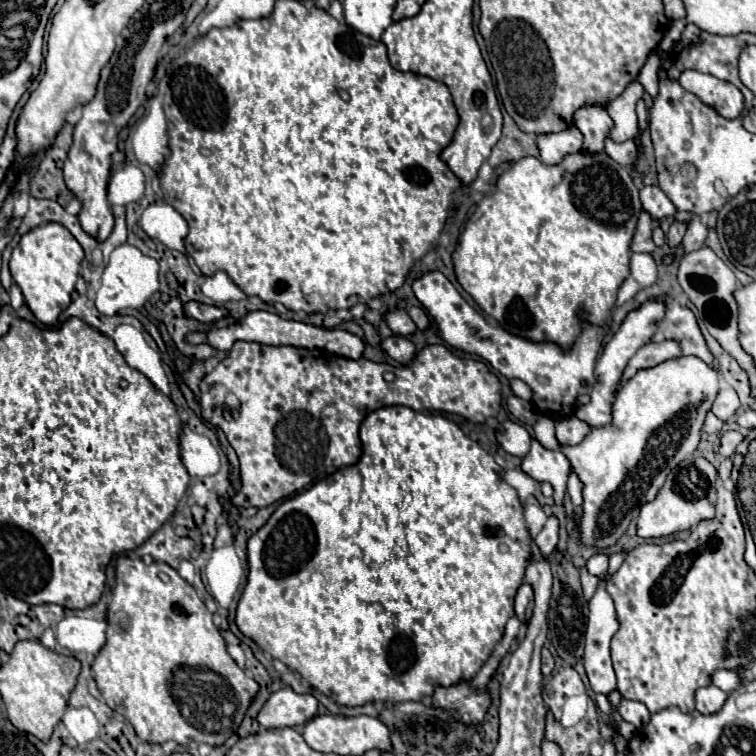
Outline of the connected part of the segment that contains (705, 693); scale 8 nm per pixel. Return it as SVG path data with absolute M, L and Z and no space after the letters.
M704 686L696 690L696 710L702 714L714 714L724 706L724 700L728 698L728 694L716 686Z

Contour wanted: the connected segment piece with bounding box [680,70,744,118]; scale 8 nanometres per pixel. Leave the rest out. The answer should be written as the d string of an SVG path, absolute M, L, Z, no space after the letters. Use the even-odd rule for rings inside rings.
M684 70L680 76L680 84L696 94L702 102L716 108L724 118L738 118L744 108L742 92L720 78L714 78L712 74L696 72L696 70Z

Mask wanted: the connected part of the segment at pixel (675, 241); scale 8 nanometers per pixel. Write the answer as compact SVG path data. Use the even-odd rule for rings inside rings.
M674 220L674 222L670 224L670 230L668 230L668 242L670 242L670 246L678 246L678 244L680 244L680 240L682 240L682 236L684 236L684 232L686 232L686 226L688 226L688 224L678 222L678 220Z

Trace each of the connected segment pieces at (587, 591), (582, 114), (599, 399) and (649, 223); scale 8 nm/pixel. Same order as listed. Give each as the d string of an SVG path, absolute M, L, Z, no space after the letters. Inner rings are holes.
M582 568L580 570L580 578L582 578L582 590L584 590L584 598L586 600L590 600L592 596L594 596L594 592L596 592L596 588L598 588L598 578L596 576L590 576L588 572L586 572L586 568Z
M588 104L576 110L574 126L584 134L584 150L600 152L604 148L604 138L610 134L612 118L600 104Z
M646 302L638 310L634 310L634 312L630 312L626 316L620 330L612 336L612 340L604 346L602 356L596 360L596 368L594 368L596 384L594 384L594 388L590 392L590 402L576 410L576 416L580 420L584 420L590 426L604 426L604 424L608 424L612 420L610 412L612 412L612 402L614 402L614 394L616 394L616 386L620 382L620 376L622 376L628 360L636 354L636 350L650 342L652 334L656 332L656 322L662 316L664 316L664 304L662 302Z
M646 212L640 214L638 224L636 224L636 232L634 232L634 238L632 238L632 244L630 244L632 252L646 252L646 254L650 254L656 248L656 244L652 242L652 228L656 224L658 222L652 220Z

